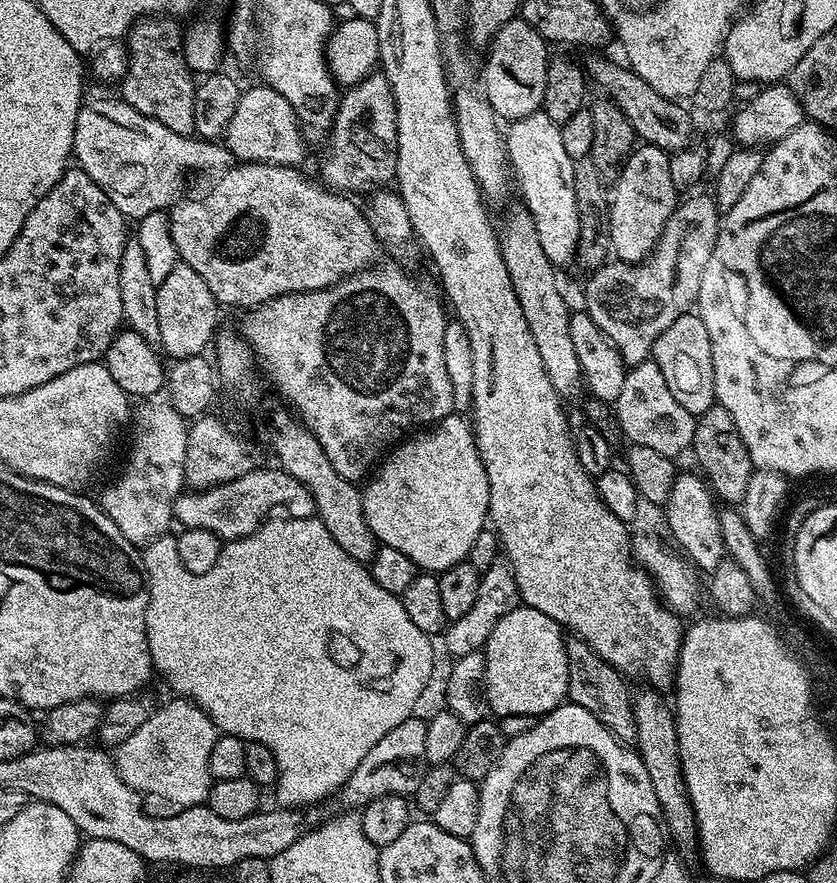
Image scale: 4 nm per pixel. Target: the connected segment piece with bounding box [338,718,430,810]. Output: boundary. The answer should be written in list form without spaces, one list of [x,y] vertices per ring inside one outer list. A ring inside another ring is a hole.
[[[413,718],[402,722],[402,726],[394,726],[386,738],[370,746],[366,758],[358,762],[354,774],[344,783],[338,793],[338,800],[348,810],[360,810],[374,798],[383,796],[411,797],[422,782],[424,773],[430,765],[426,758],[426,723],[423,719]]]

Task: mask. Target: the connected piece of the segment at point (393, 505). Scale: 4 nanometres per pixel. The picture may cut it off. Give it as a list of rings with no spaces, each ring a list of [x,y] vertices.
[[[460,414],[442,418],[395,445],[368,482],[362,488],[362,510],[377,541],[385,548],[402,550],[406,558],[416,563],[417,569],[428,574],[439,574],[450,566],[465,563],[470,546],[474,546],[474,538],[485,531],[490,520],[490,486],[476,445],[476,434],[471,423]]]

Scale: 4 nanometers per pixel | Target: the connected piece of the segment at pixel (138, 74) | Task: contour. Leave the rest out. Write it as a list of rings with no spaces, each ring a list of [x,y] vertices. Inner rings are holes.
[[[147,15],[137,20],[126,36],[128,50],[128,69],[122,83],[119,85],[119,95],[138,114],[146,114],[146,118],[154,118],[154,122],[162,122],[166,130],[174,130],[174,134],[190,136],[194,133],[194,94],[196,93],[197,81],[194,73],[188,68],[184,57],[184,38],[182,28],[171,15]]]

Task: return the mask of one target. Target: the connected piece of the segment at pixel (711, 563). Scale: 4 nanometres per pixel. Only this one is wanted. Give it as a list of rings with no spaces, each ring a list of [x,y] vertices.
[[[695,471],[677,475],[674,490],[670,490],[670,498],[663,509],[664,516],[668,519],[668,528],[672,531],[671,539],[675,547],[701,573],[711,574],[724,559],[724,543],[722,542],[722,526],[718,526],[720,512],[717,497],[714,495],[707,479]]]

